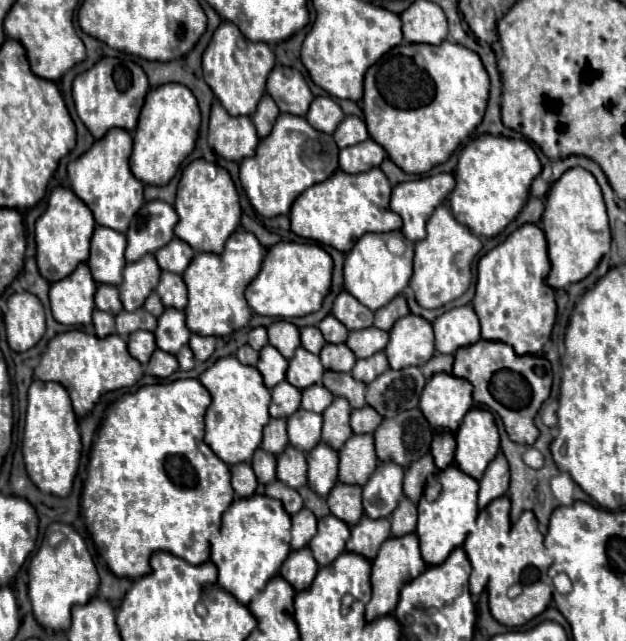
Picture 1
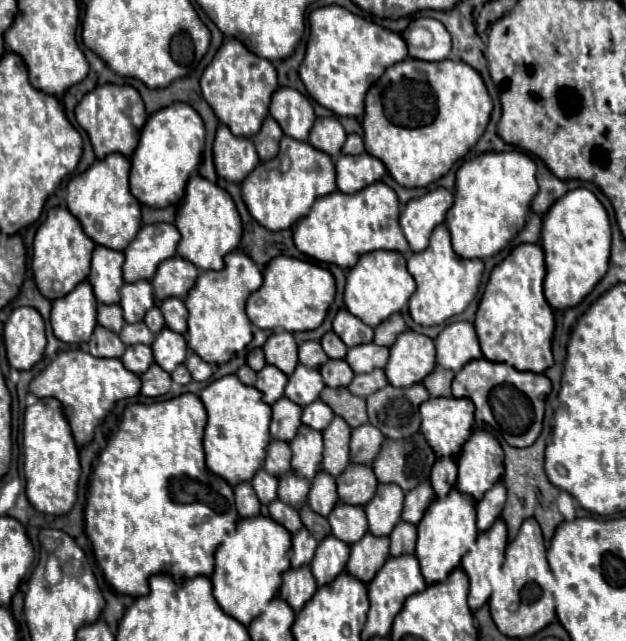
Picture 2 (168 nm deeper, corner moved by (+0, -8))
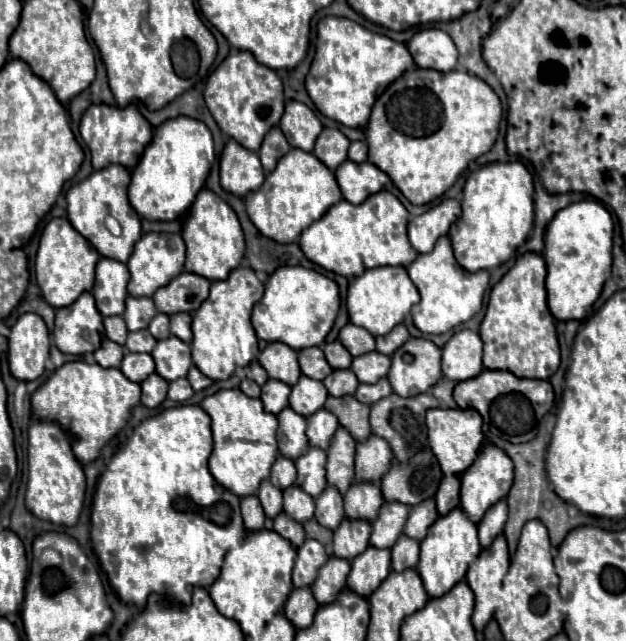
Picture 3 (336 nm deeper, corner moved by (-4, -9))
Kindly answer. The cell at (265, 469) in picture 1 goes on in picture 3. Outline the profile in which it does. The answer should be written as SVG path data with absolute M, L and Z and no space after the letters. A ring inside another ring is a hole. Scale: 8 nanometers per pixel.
M269 480L261 482L257 496L263 502L263 510L269 518L275 518L283 510L283 492L277 486L271 486Z

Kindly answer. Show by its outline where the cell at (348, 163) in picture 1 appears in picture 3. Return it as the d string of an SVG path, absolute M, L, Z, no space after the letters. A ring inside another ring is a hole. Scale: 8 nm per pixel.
M345 160L335 170L335 178L343 192L343 198L349 200L351 204L361 204L367 196L379 192L389 180L389 176L375 164L371 162L359 164L351 160Z

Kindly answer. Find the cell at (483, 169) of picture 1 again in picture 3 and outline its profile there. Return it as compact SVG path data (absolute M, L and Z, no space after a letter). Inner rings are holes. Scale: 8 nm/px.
M491 162L469 174L463 188L463 214L449 230L457 262L469 270L487 270L511 258L533 228L533 176L521 162Z

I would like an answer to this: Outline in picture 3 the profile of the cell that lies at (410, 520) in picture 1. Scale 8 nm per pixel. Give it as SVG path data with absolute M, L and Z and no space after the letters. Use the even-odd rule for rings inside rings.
M401 534L399 540L395 542L395 546L391 548L391 564L393 570L407 570L407 568L415 568L419 562L419 542Z

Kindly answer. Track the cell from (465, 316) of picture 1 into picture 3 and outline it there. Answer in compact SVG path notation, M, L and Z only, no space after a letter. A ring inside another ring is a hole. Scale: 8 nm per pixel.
M469 328L455 332L443 346L443 376L453 382L477 376L483 370L481 354L483 342L477 332Z

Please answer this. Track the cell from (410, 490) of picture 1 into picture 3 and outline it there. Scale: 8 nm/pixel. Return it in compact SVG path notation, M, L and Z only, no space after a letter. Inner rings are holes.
M427 498L427 502L421 502L419 506L411 506L409 518L405 524L405 534L415 540L423 540L427 534L427 528L431 526L431 522L435 522L437 516L439 514L433 498Z

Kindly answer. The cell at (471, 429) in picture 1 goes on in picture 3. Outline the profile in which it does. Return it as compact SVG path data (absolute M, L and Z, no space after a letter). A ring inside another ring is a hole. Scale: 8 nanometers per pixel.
M487 442L479 450L477 460L461 474L461 504L459 506L463 506L463 512L473 522L479 522L489 506L493 506L495 502L499 502L507 496L511 484L513 484L513 462L511 462L511 458L507 458L507 454L499 446Z

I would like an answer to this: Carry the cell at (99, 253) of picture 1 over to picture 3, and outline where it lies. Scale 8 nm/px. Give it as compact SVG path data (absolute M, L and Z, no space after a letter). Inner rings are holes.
M101 258L97 262L93 296L97 302L97 310L103 316L123 314L127 282L129 282L129 274L123 262L115 262L113 258Z

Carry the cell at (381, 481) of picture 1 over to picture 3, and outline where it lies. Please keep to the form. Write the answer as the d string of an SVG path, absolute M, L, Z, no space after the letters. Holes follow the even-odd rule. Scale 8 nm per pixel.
M383 502L379 508L377 518L371 522L371 546L379 548L391 548L395 544L395 538L401 536L403 526L407 522L409 508L401 502Z

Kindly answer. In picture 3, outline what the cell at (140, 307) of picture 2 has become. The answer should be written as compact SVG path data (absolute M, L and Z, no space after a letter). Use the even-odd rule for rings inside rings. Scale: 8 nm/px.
M127 296L123 318L125 318L129 330L147 328L155 314L157 314L157 310L155 310L153 298L147 298L147 296Z

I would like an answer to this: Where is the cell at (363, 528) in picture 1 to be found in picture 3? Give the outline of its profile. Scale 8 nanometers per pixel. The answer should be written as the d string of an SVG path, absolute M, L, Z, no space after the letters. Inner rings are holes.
M367 546L365 552L351 560L351 574L347 576L347 586L359 596L367 598L387 578L391 572L391 550Z

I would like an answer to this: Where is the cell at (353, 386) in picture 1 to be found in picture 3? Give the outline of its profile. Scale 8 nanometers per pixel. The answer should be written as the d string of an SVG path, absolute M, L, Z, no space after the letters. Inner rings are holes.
M329 396L325 402L325 408L337 416L339 424L347 428L357 442L365 440L371 434L369 406L359 402L355 396L343 396L343 398Z

